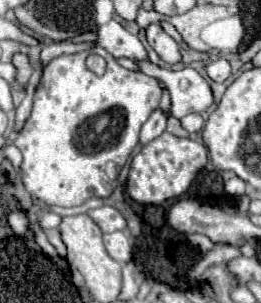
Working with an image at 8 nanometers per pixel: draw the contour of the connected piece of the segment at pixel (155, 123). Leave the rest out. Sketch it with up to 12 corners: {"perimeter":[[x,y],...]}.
{"perimeter":[[155,109],[141,127],[141,143],[149,143],[165,131],[167,117]]}

